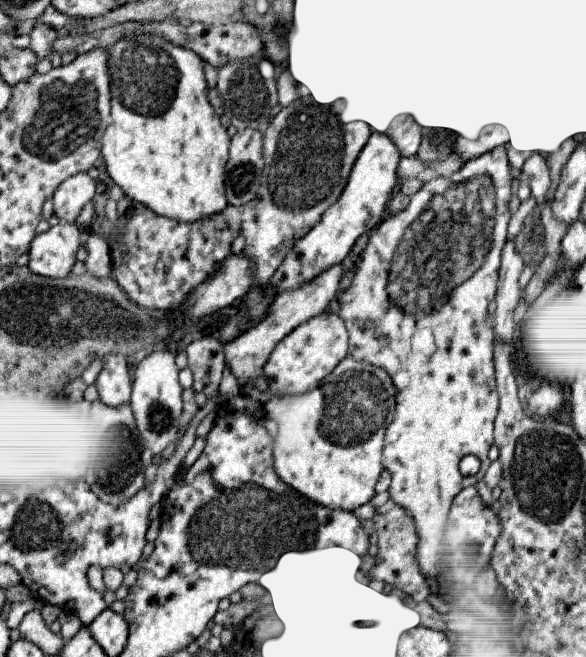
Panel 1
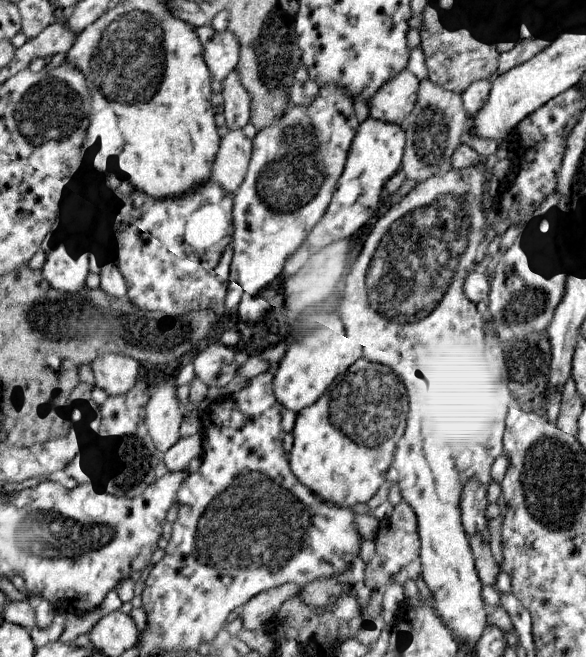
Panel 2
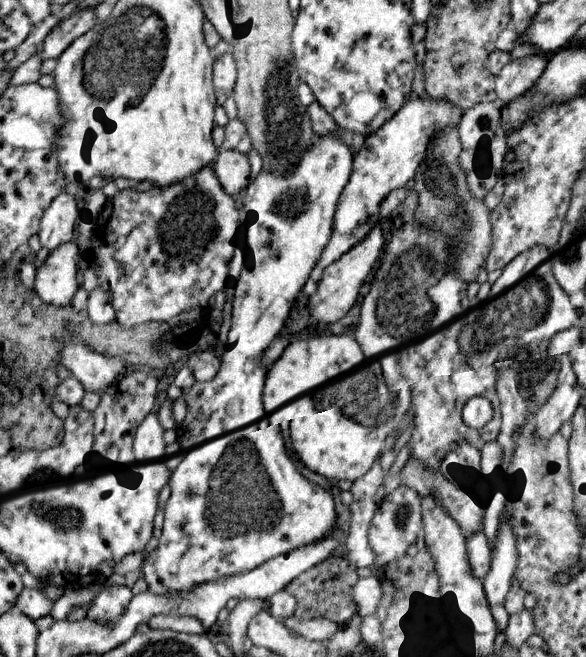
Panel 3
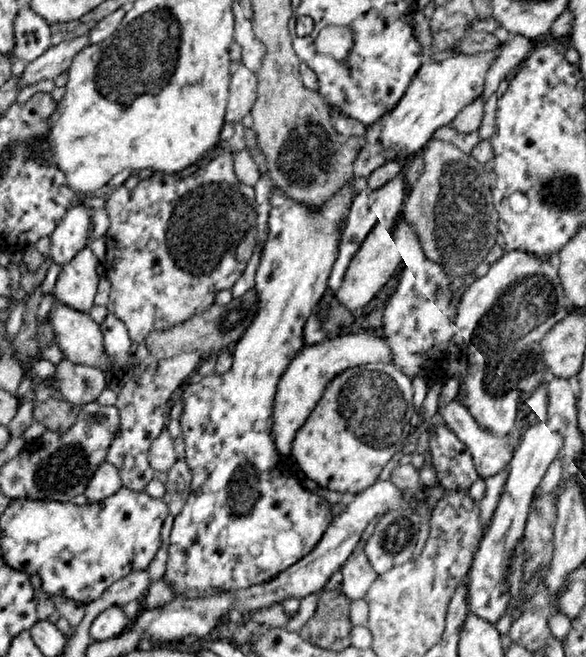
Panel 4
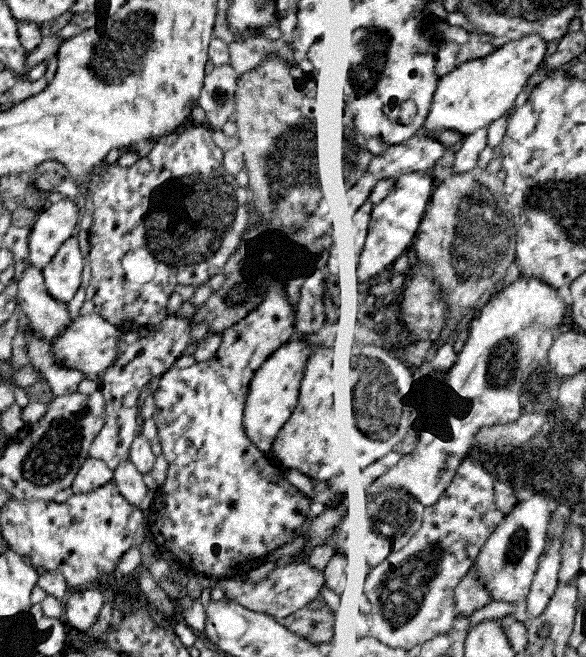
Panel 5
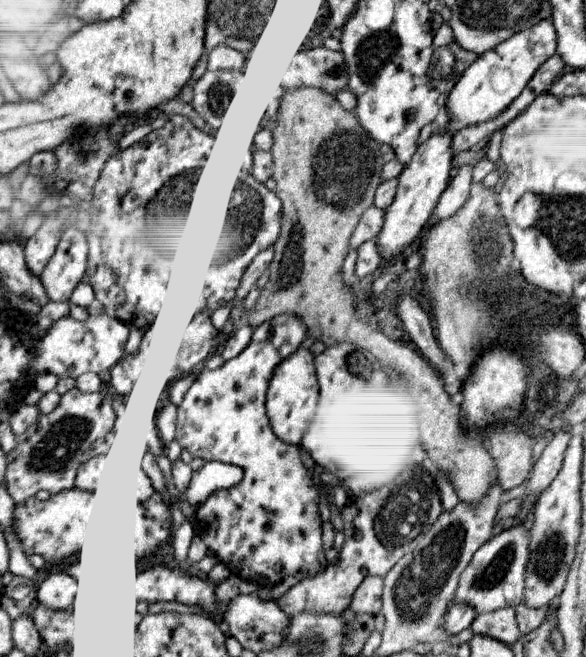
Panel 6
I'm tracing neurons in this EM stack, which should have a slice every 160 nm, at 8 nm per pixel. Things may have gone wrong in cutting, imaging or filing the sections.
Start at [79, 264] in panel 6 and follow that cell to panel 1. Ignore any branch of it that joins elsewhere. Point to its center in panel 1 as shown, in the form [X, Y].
[52, 253]

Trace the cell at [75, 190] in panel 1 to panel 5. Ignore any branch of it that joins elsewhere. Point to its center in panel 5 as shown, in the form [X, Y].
[55, 225]

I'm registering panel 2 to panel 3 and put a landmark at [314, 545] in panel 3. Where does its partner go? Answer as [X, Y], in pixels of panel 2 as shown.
[317, 560]

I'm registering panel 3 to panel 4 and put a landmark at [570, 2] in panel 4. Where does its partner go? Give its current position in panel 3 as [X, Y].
[572, 26]

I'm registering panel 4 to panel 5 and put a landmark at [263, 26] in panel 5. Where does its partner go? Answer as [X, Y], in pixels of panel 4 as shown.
[270, 15]

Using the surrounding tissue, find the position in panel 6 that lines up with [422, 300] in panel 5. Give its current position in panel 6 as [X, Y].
[427, 303]

